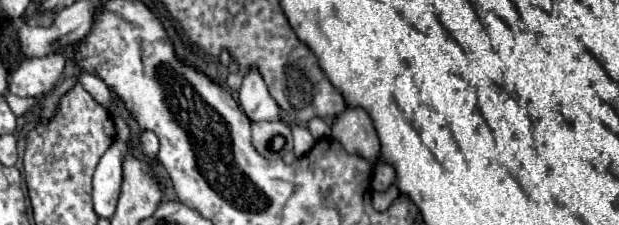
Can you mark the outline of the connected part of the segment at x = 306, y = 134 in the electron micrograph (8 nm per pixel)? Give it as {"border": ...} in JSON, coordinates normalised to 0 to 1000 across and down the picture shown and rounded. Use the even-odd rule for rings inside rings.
{"border":[[[470,551],[470,587],[477,613],[477,693],[496,684],[509,640],[509,613],[502,604],[502,587],[486,551]]]}

